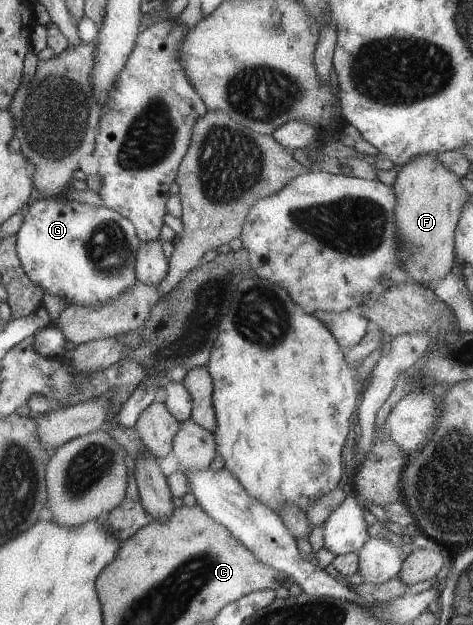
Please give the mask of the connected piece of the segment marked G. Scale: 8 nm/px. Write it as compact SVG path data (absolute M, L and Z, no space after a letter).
M54 198L43 199L26 207L22 227L16 236L18 256L28 278L40 286L45 295L56 294L66 298L68 305L104 304L138 283L134 276L134 262L141 241L137 238L134 224L108 207Z

